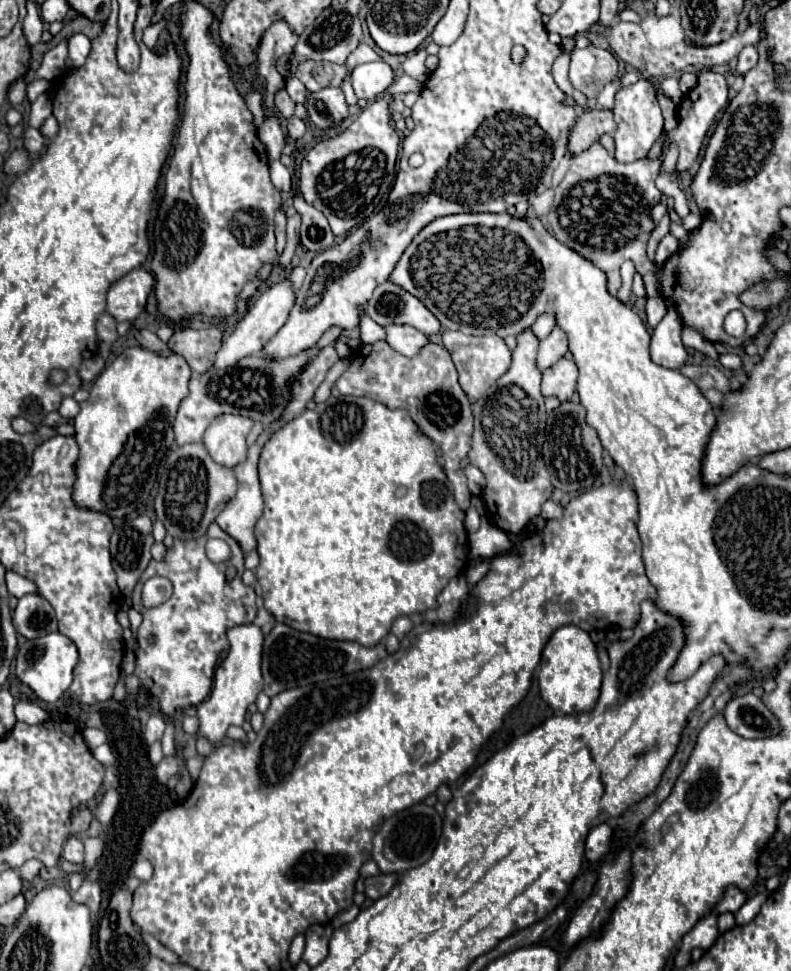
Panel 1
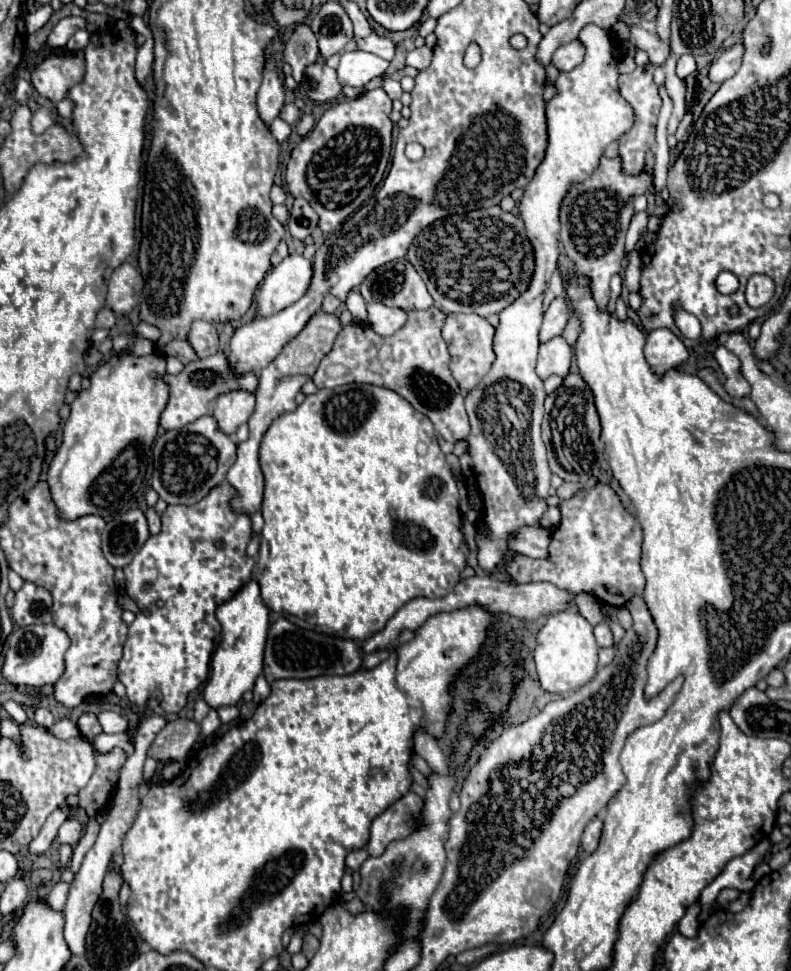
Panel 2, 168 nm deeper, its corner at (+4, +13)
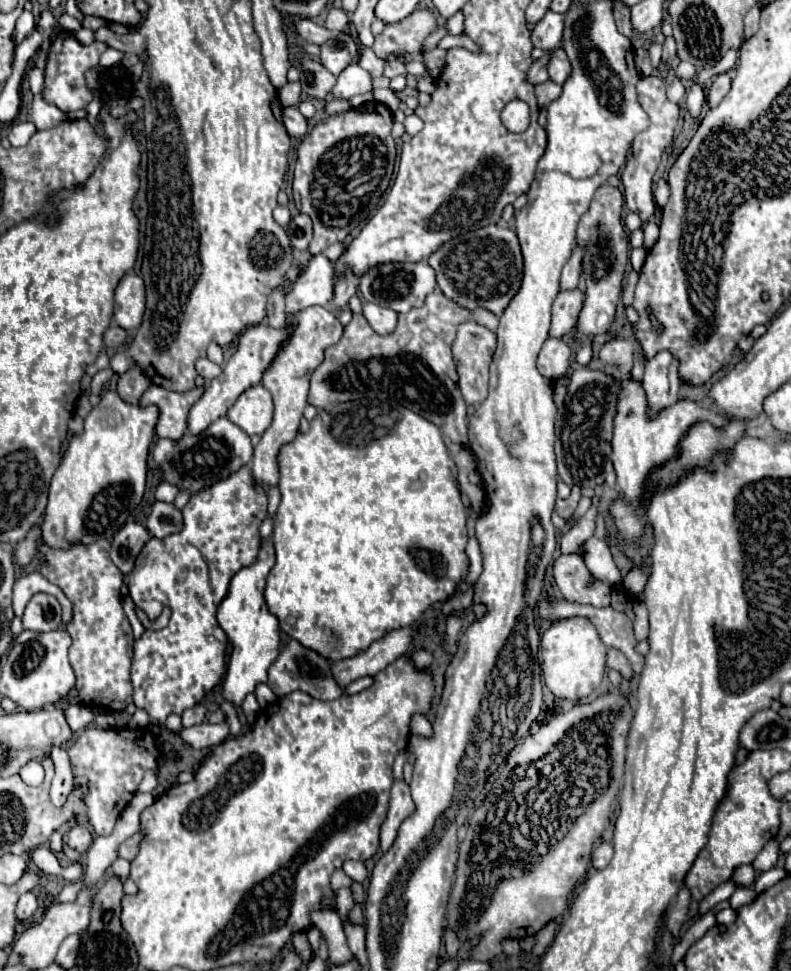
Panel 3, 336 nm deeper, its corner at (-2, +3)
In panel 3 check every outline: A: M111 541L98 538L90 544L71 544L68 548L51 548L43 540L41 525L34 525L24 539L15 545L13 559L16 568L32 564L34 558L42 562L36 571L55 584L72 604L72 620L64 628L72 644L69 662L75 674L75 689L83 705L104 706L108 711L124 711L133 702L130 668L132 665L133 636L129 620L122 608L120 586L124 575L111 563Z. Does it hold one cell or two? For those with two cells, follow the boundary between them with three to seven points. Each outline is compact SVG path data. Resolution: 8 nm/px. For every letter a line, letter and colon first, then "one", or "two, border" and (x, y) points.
A: one

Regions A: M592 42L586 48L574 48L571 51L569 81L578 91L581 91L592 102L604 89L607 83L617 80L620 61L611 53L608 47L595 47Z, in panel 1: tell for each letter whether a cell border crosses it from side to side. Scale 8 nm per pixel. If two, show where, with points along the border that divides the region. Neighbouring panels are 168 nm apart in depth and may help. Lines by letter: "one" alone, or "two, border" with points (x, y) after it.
A: one

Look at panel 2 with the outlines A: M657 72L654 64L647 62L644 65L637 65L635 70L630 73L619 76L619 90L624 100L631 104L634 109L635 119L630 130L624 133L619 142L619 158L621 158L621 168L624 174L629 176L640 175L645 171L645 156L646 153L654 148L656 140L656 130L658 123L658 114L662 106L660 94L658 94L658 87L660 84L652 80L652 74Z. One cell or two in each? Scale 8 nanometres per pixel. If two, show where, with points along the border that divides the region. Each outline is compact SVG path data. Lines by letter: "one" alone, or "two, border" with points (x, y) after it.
A: one

